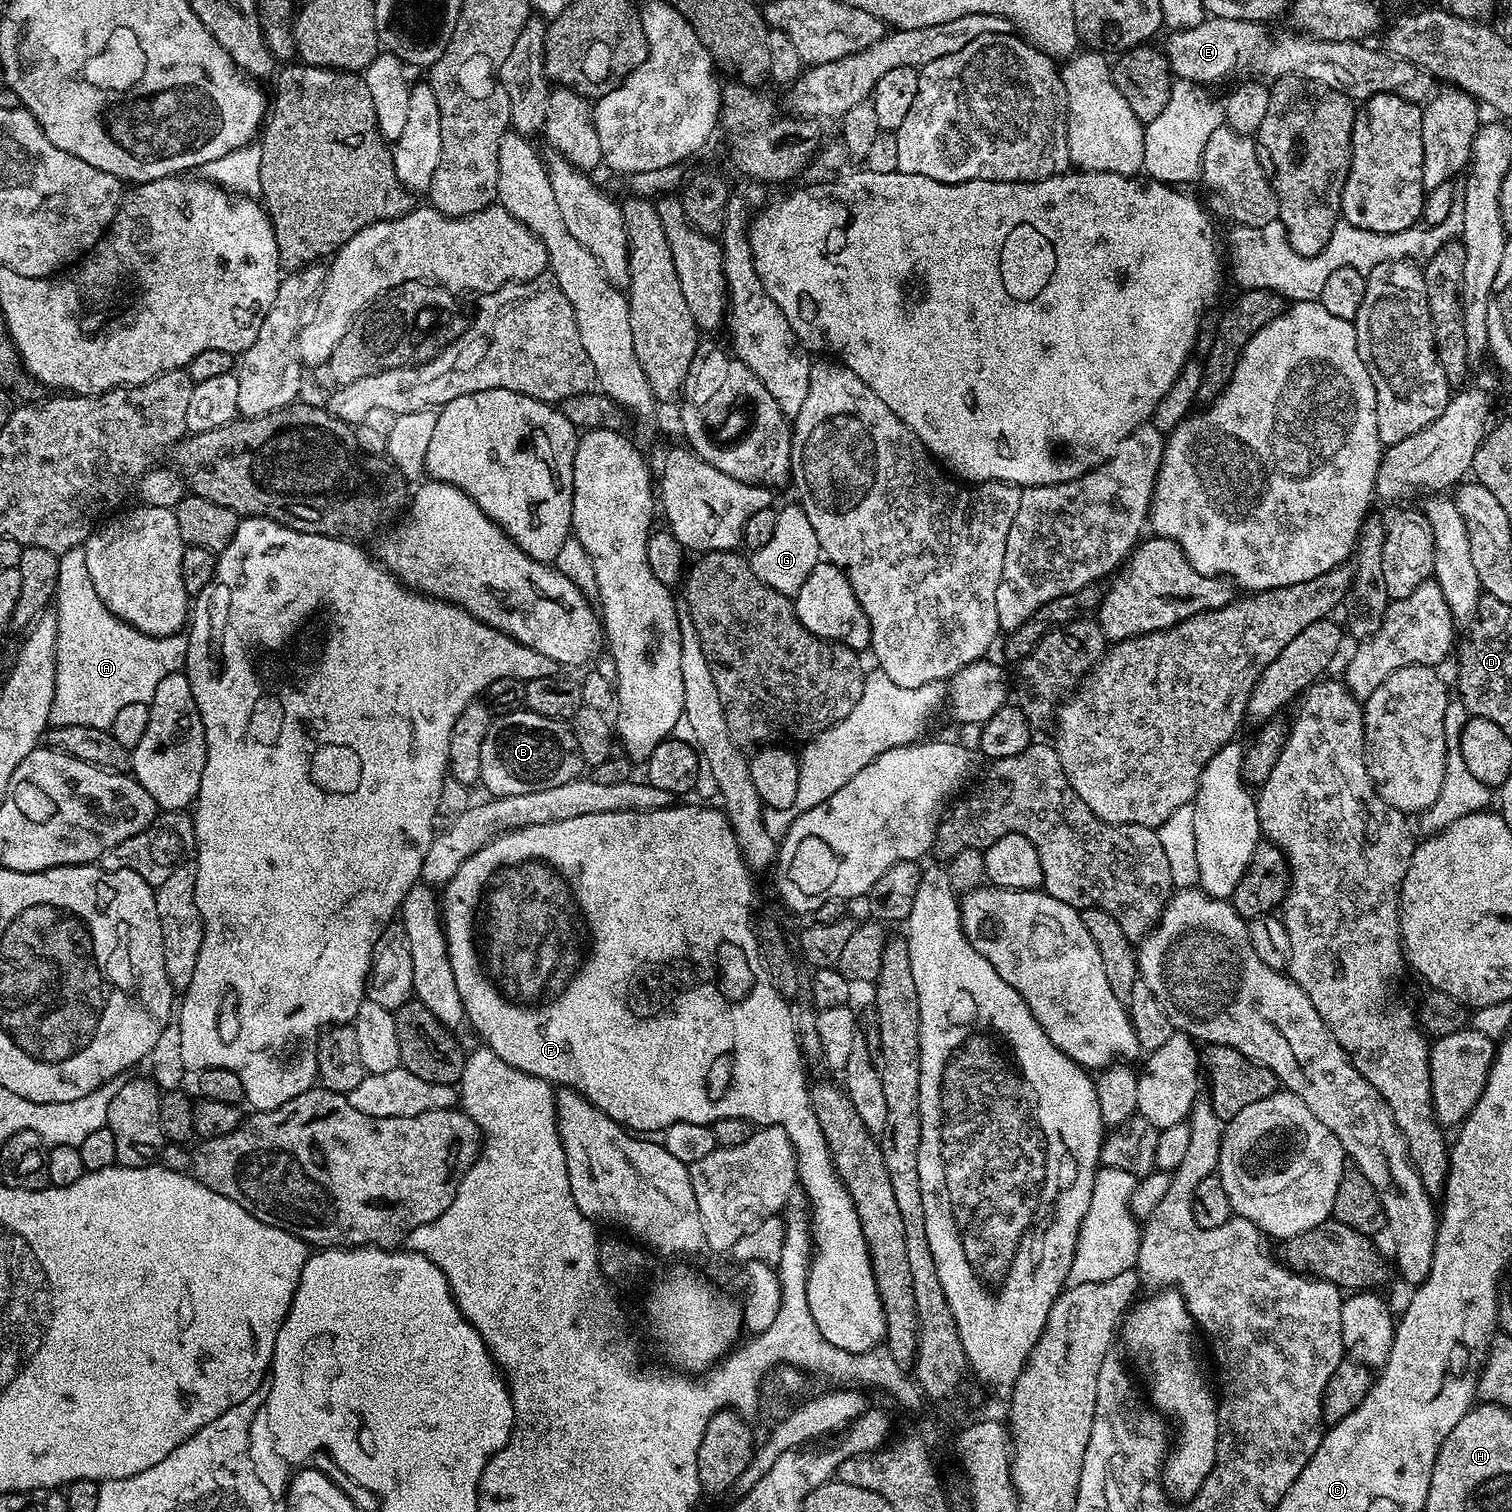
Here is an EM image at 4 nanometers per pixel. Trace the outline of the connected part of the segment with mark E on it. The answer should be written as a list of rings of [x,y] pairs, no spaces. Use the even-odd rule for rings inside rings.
[[[1206,18],[1198,26],[1177,28],[1169,31],[1168,41],[1162,44],[1164,57],[1168,59],[1173,77],[1188,79],[1192,83],[1211,86],[1215,80],[1236,72],[1239,68],[1254,68],[1261,77],[1297,76],[1330,86],[1346,94],[1353,102],[1369,100],[1374,94],[1398,94],[1424,102],[1433,95],[1434,77],[1426,69],[1379,47],[1367,48],[1367,43],[1347,40],[1330,42],[1315,40],[1295,30],[1288,32],[1267,32],[1263,23],[1255,20],[1234,18]]]

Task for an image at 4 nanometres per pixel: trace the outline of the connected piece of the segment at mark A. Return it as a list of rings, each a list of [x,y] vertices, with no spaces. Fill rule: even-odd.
[[[83,547],[66,550],[59,553],[59,557],[58,582],[54,597],[58,626],[56,681],[54,702],[48,718],[55,726],[94,726],[111,729],[114,718],[122,706],[131,703],[148,704],[154,698],[154,690],[158,690],[158,682],[162,682],[166,674],[181,671],[188,653],[188,638],[184,634],[147,636],[146,633],[122,622],[105,606],[102,598],[98,598],[94,582],[90,582],[90,574],[86,570]]]

